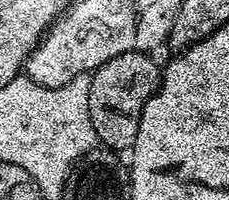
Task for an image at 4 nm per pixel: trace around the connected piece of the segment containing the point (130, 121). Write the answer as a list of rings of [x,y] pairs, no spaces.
[[[142,51],[121,53],[121,57],[105,61],[105,65],[98,67],[91,75],[86,98],[89,103],[89,117],[92,118],[98,142],[104,148],[123,153],[134,147],[141,113],[148,101],[155,96],[161,78],[160,64],[155,64],[151,58],[150,54]]]

